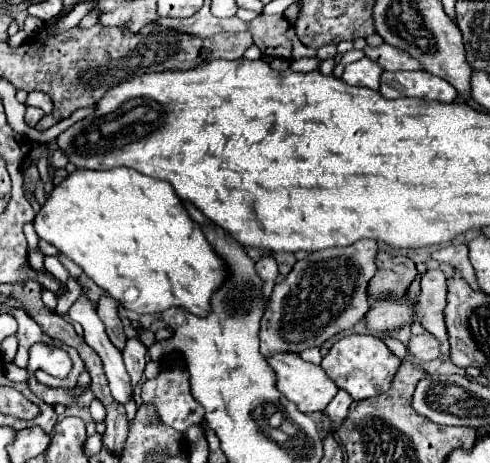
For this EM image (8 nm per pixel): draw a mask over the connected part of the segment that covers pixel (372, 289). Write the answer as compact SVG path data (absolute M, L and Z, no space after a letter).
M379 253L375 263L377 263L377 273L367 285L367 295L373 299L403 295L403 291L407 291L407 287L417 275L415 263L405 255Z

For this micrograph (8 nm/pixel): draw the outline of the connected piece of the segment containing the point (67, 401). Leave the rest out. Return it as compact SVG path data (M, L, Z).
M29 371L27 383L29 383L29 389L49 405L67 405L69 407L77 401L77 397L73 395L71 389L53 389L53 387L47 387L43 383L37 383L37 379L33 377L33 371Z

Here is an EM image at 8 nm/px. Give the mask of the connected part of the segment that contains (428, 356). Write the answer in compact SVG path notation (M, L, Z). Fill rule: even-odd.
M413 335L407 343L407 357L417 361L431 361L439 357L439 341L433 335Z

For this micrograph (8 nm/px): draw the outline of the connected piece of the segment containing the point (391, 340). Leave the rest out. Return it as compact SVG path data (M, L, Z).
M383 335L381 339L383 339L383 341L385 341L385 345L391 349L391 353L393 353L393 355L397 355L399 359L403 359L403 357L405 357L405 345L403 345L401 341L397 341L397 339L395 339L395 337L391 337L391 335Z

